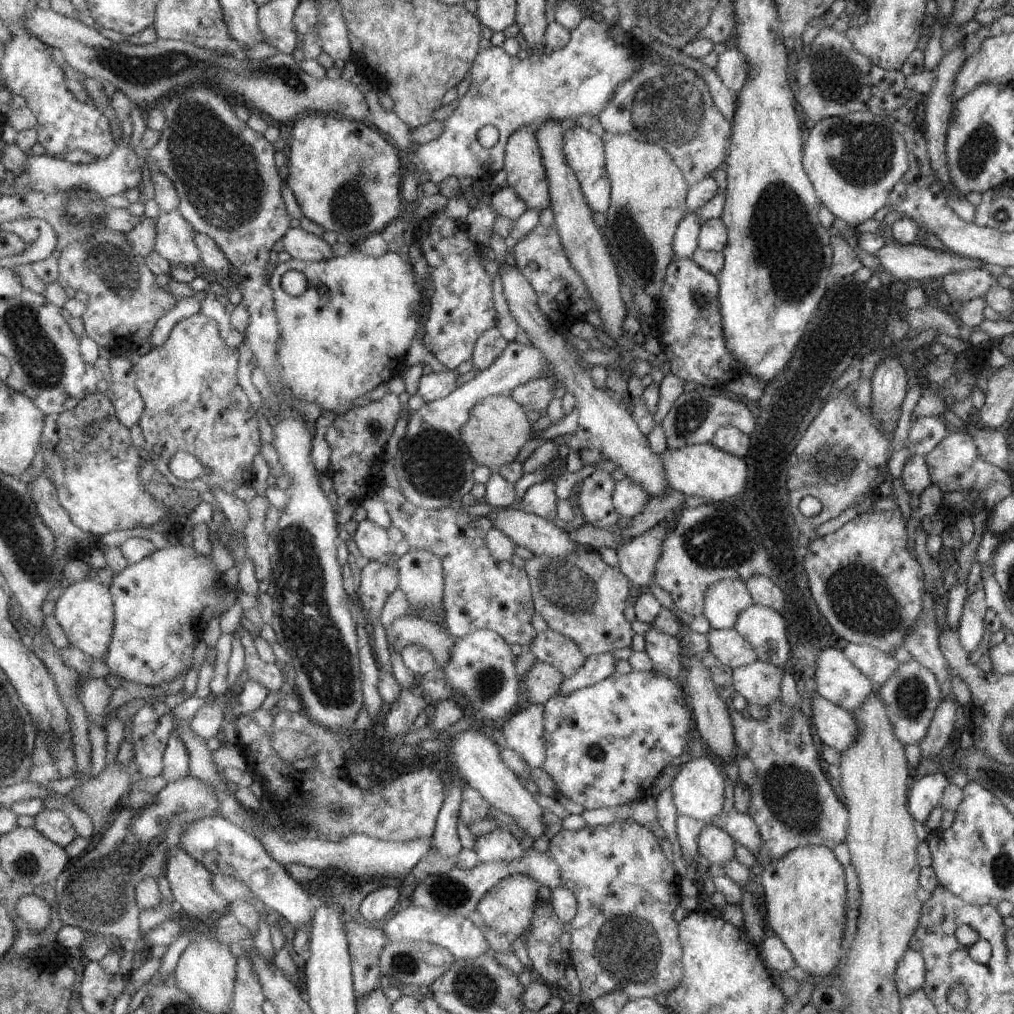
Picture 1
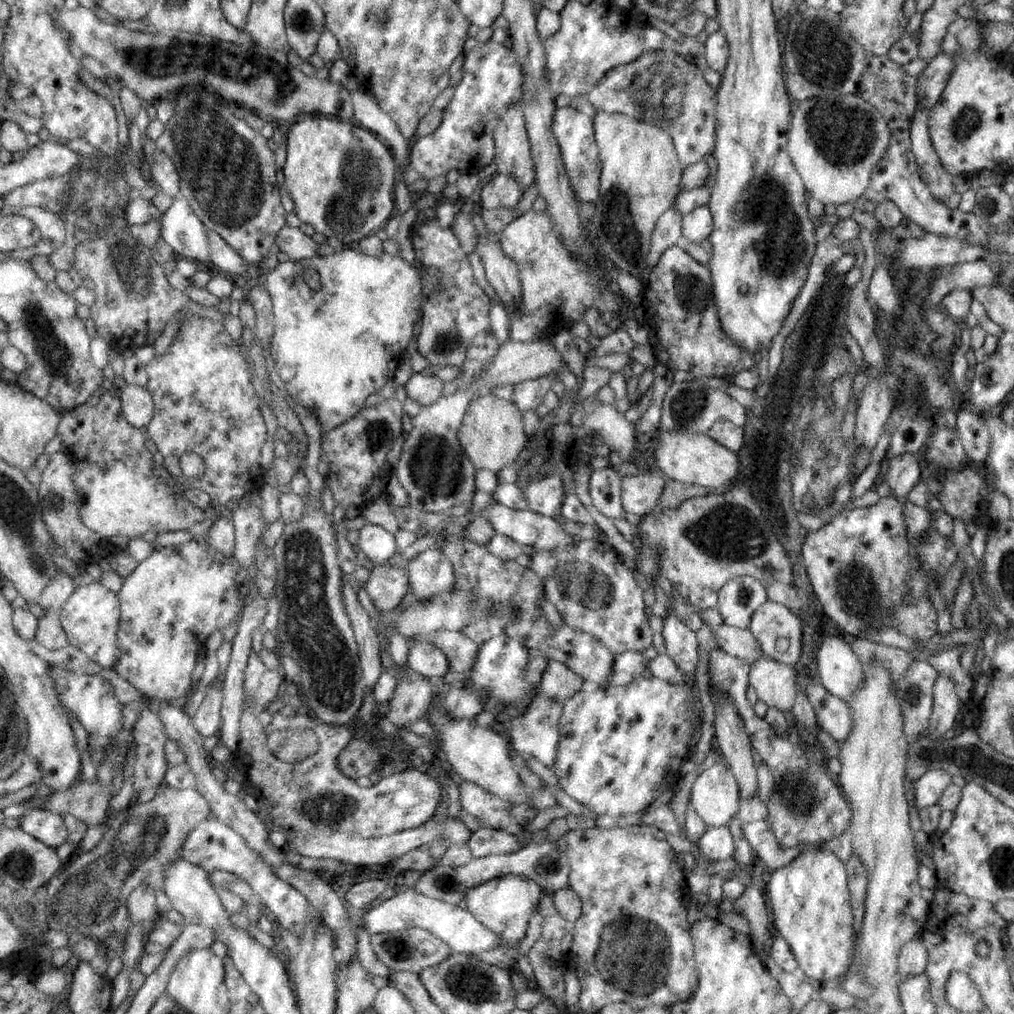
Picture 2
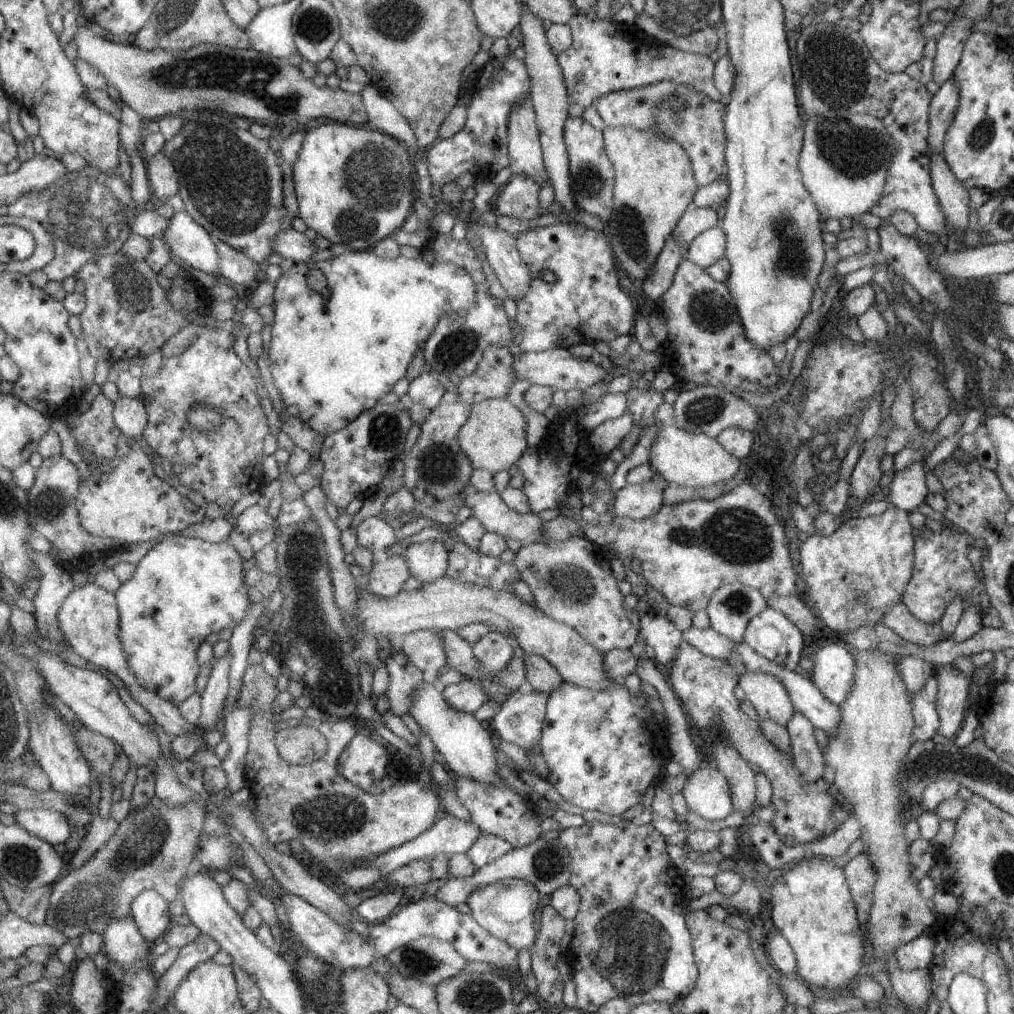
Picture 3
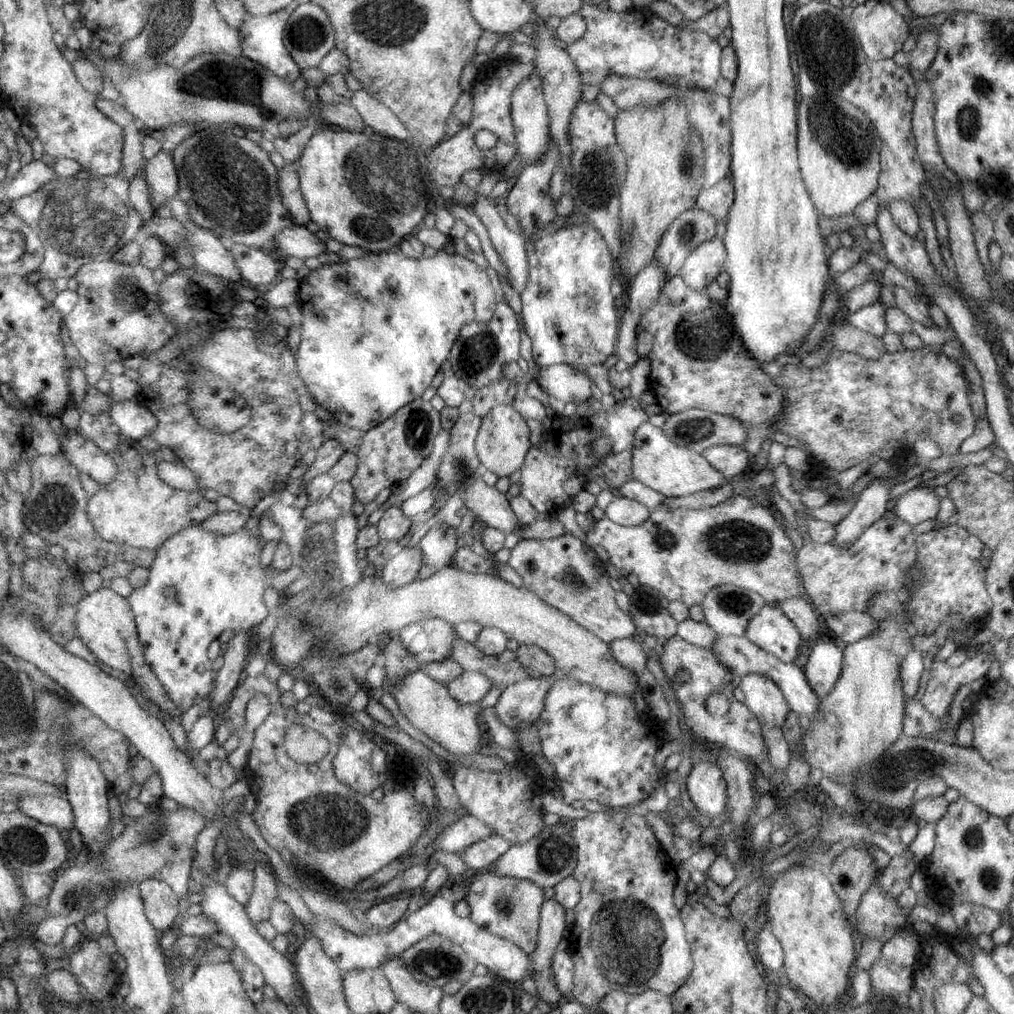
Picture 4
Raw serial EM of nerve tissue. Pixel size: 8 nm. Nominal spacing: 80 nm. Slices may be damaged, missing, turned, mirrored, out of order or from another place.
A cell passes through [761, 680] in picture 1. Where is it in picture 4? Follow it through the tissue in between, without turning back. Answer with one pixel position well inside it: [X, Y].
[766, 701]

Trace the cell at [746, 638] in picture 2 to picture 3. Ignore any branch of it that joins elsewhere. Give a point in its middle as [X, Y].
[708, 642]

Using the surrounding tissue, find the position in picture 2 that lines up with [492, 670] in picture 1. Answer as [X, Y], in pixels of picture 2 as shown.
[506, 673]

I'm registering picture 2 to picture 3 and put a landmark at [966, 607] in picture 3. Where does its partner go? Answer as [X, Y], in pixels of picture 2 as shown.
[960, 598]

